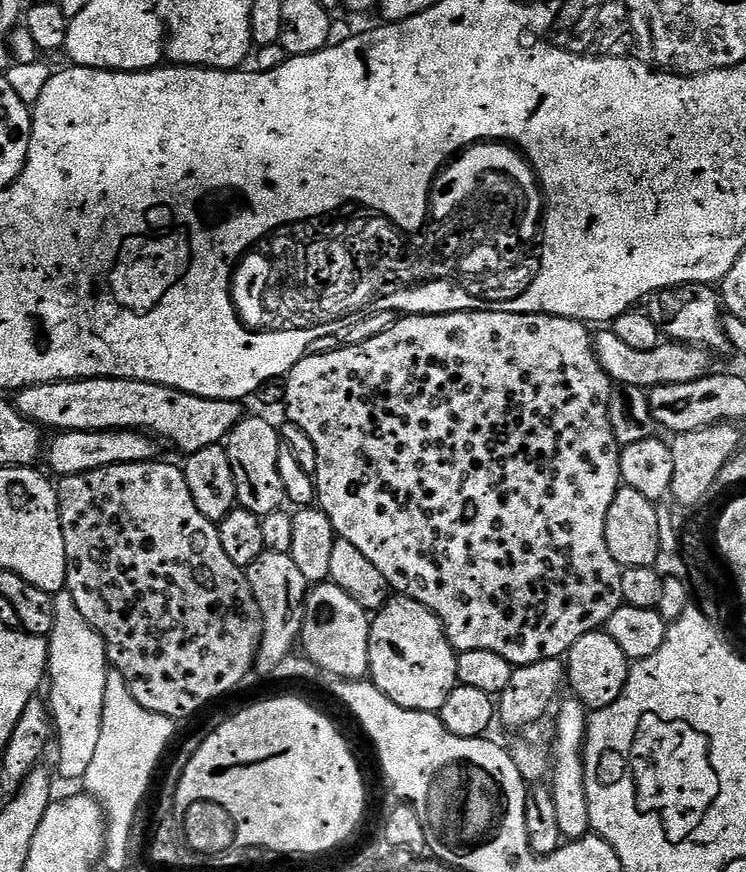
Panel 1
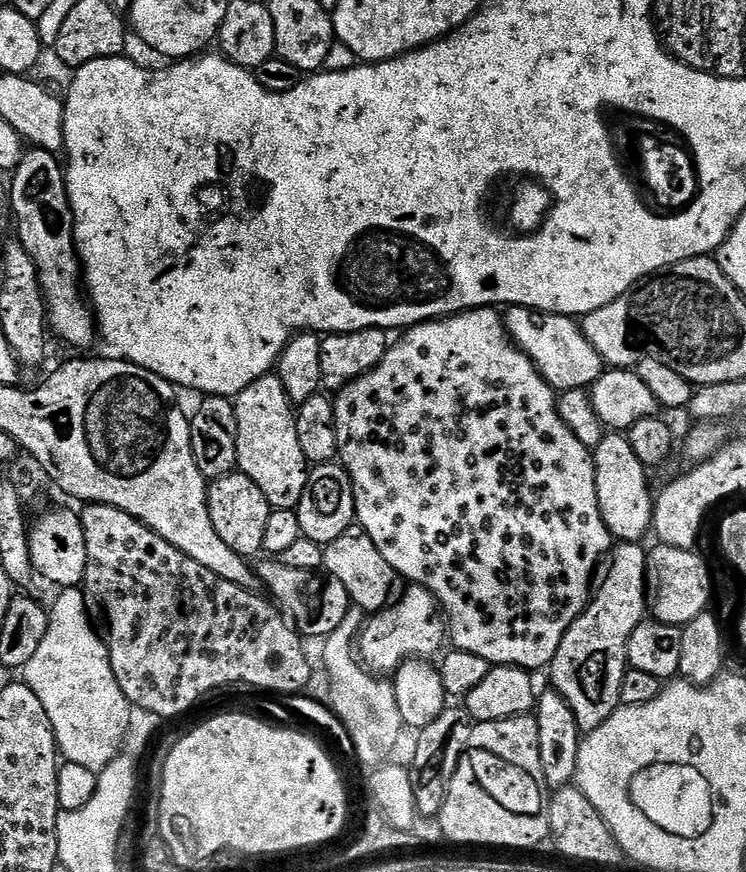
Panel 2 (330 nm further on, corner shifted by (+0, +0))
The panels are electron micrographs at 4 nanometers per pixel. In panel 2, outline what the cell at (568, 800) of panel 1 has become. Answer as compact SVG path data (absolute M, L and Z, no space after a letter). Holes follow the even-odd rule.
M620 542L613 547L604 581L599 581L588 607L566 630L566 638L562 638L562 646L552 659L551 687L570 702L581 733L602 726L621 707L622 678L630 667L628 639L649 611L647 556L643 543Z

